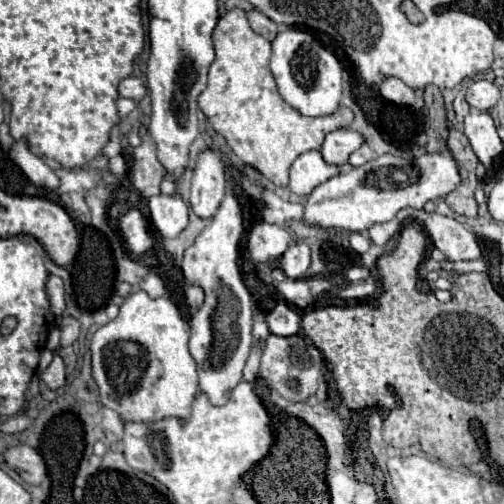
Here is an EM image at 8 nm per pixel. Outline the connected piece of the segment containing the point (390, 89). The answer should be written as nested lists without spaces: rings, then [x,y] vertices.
[[[388,77],[382,81],[380,95],[396,105],[414,105],[414,91],[396,77]]]

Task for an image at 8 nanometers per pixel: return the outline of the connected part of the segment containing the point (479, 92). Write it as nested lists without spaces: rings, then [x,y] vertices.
[[[490,79],[474,81],[466,91],[466,101],[480,111],[492,109],[500,101],[500,87]]]

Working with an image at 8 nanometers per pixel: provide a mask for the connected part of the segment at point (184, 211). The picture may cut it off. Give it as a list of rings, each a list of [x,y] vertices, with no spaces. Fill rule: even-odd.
[[[178,187],[174,195],[150,197],[150,219],[162,237],[176,237],[188,225],[188,205],[184,203]]]

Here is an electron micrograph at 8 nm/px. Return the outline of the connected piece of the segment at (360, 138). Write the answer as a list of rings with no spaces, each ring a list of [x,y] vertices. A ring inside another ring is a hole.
[[[336,129],[326,135],[324,147],[322,147],[322,157],[326,163],[332,165],[344,165],[348,157],[364,143],[364,135],[356,133],[352,129]]]

